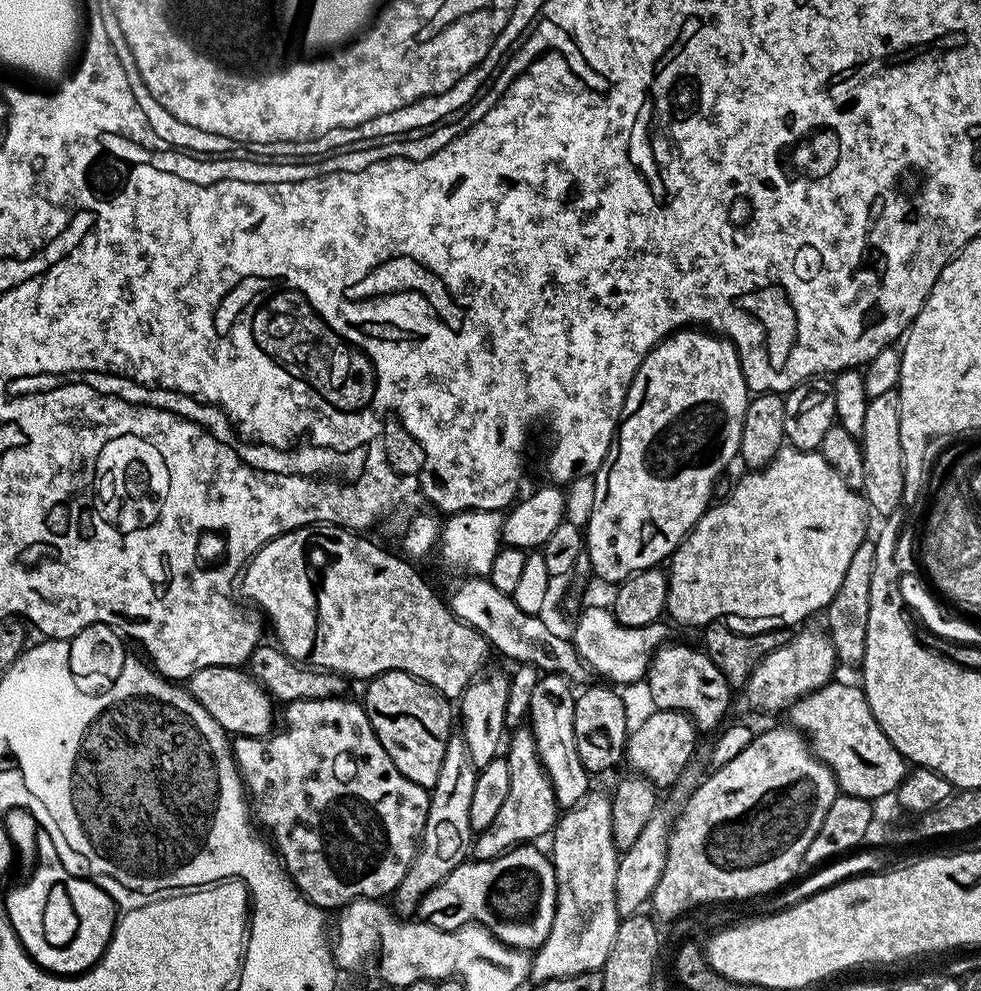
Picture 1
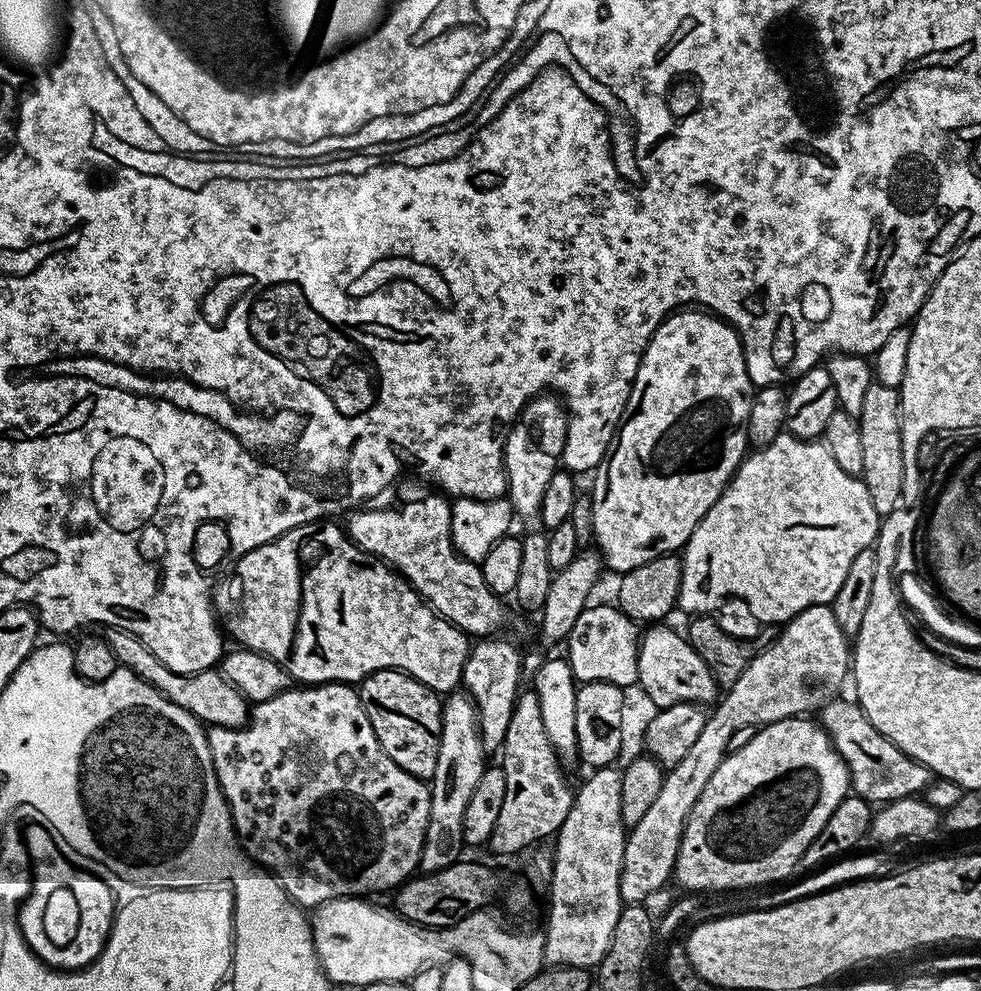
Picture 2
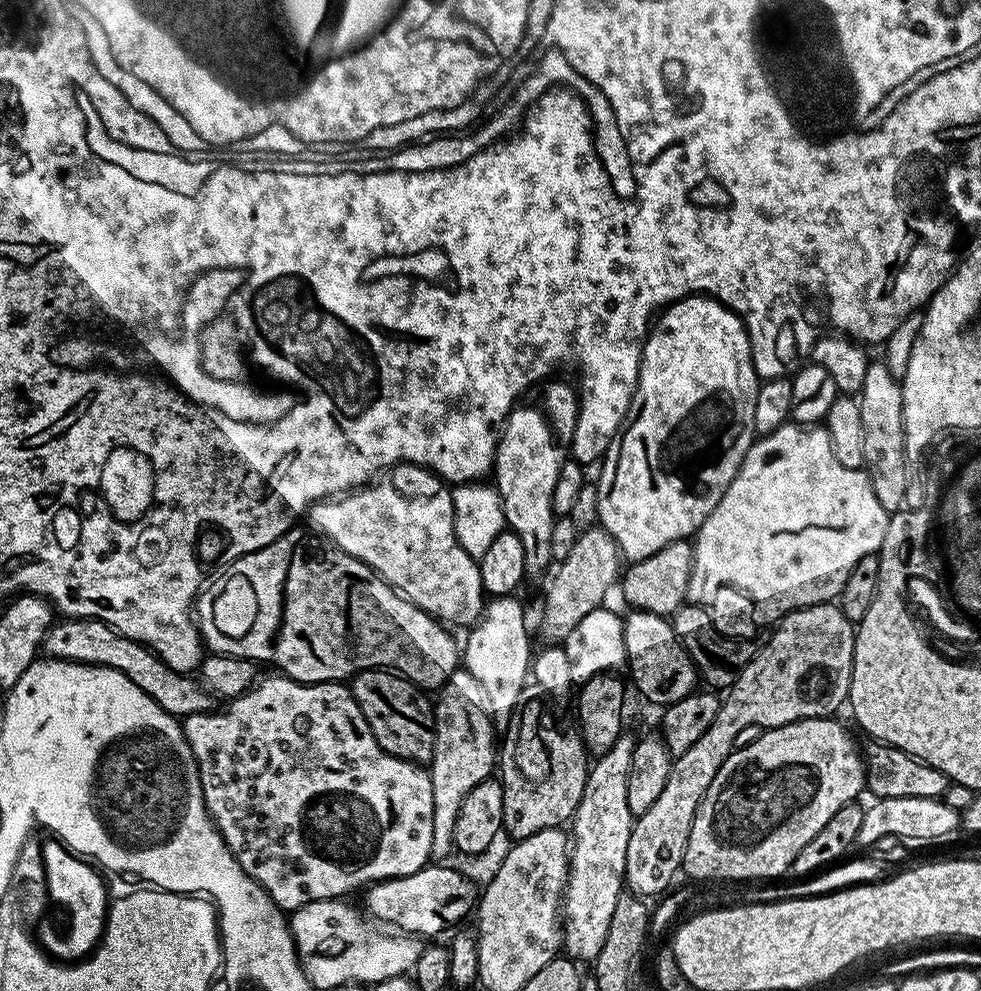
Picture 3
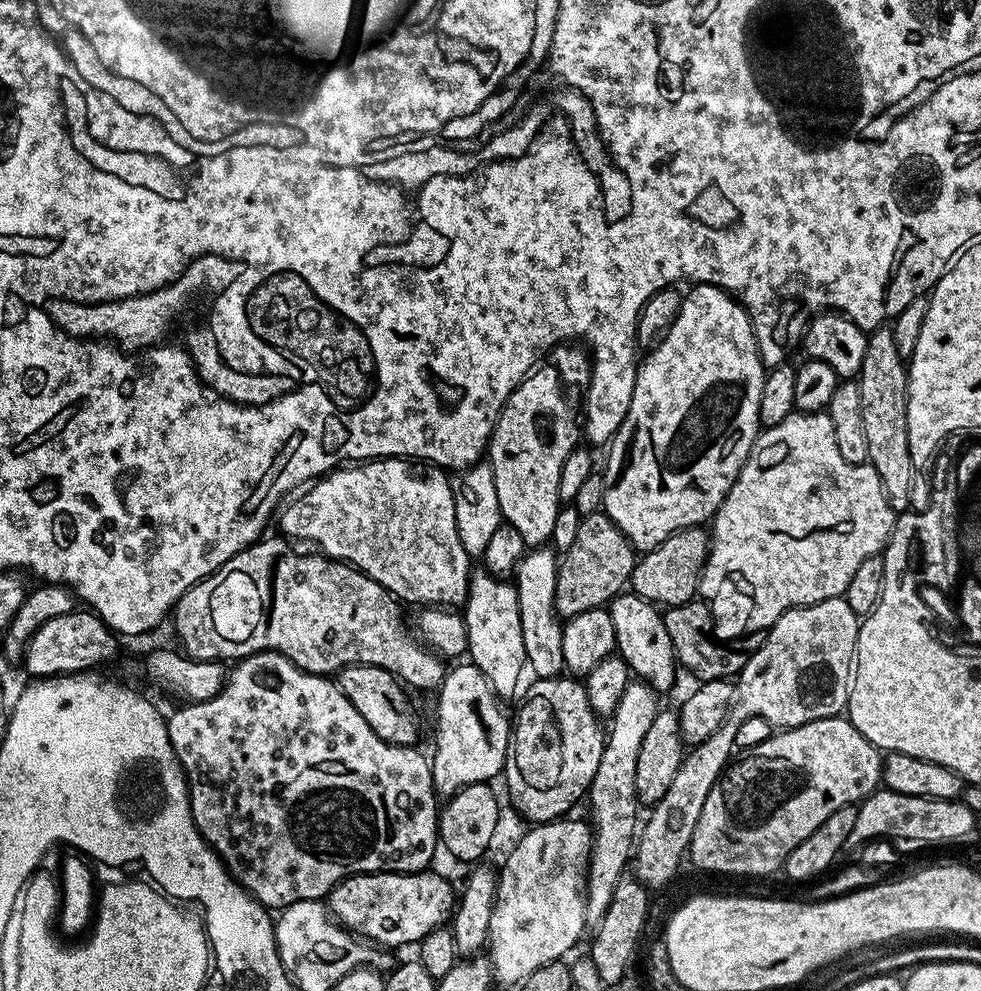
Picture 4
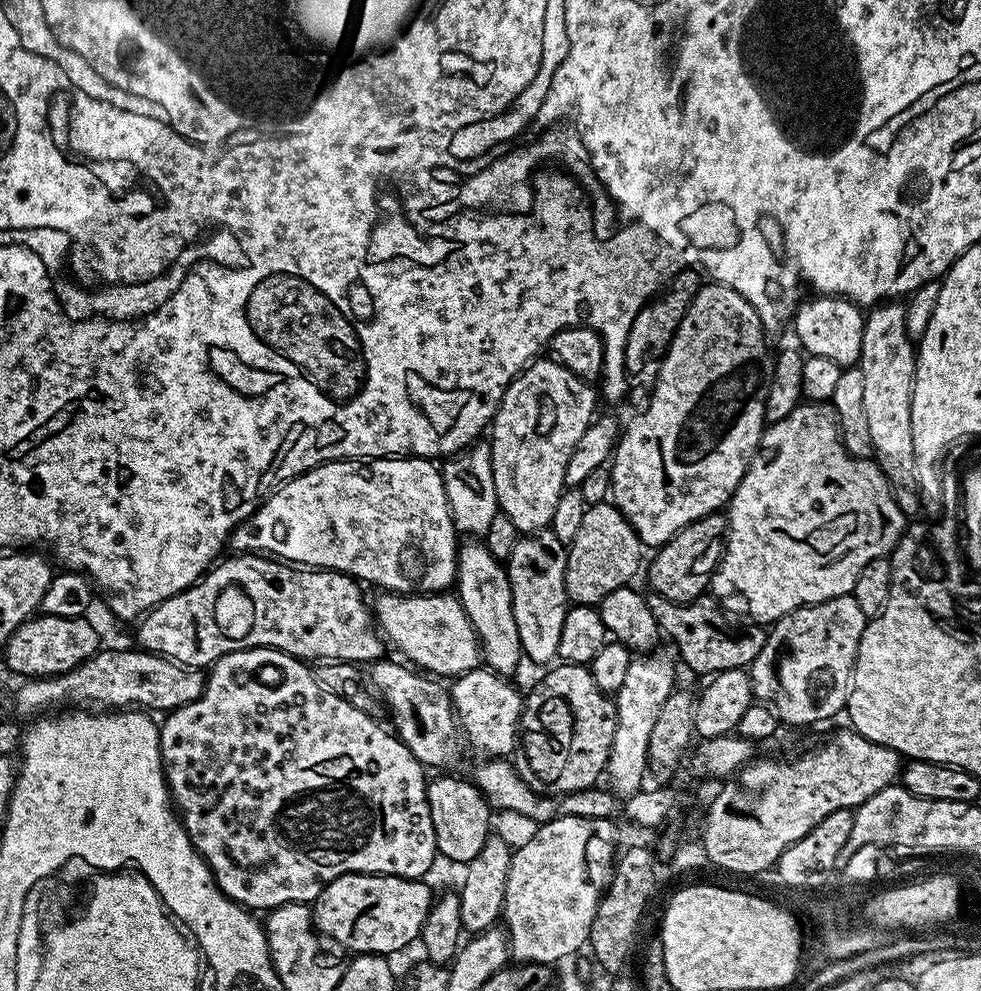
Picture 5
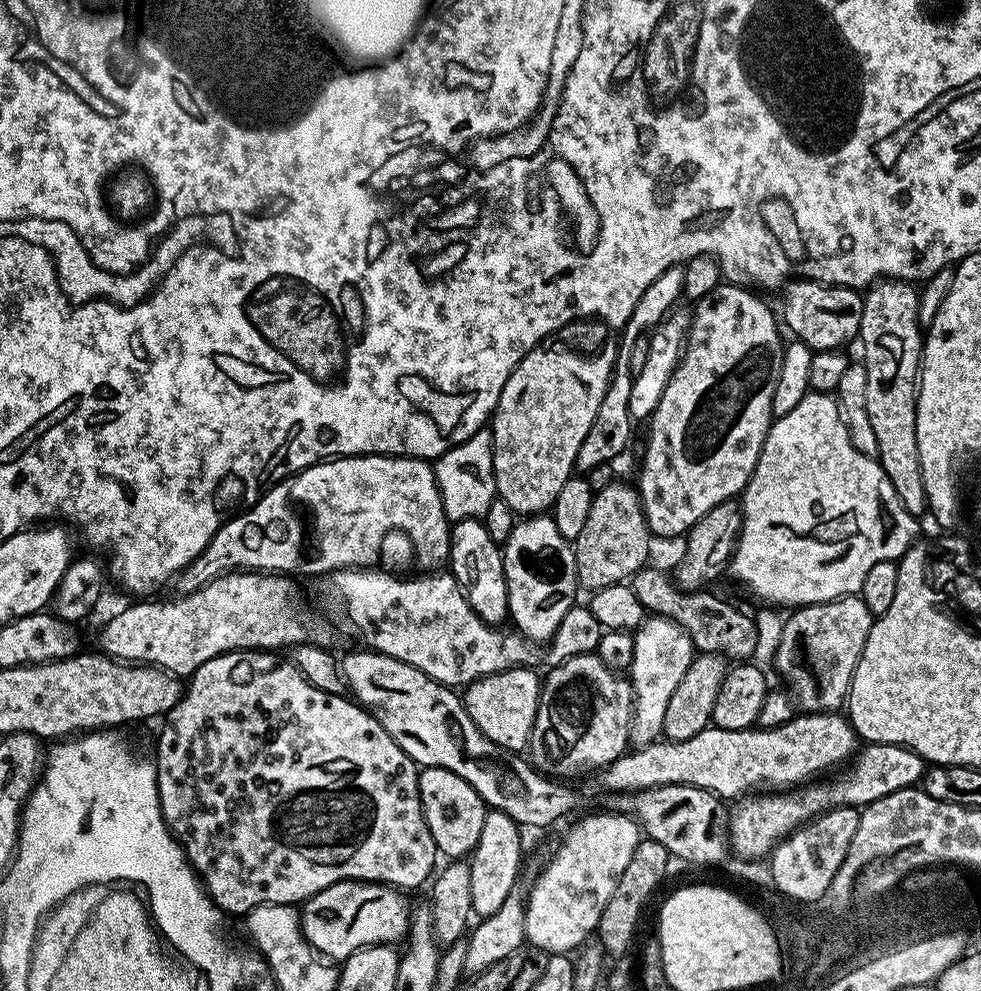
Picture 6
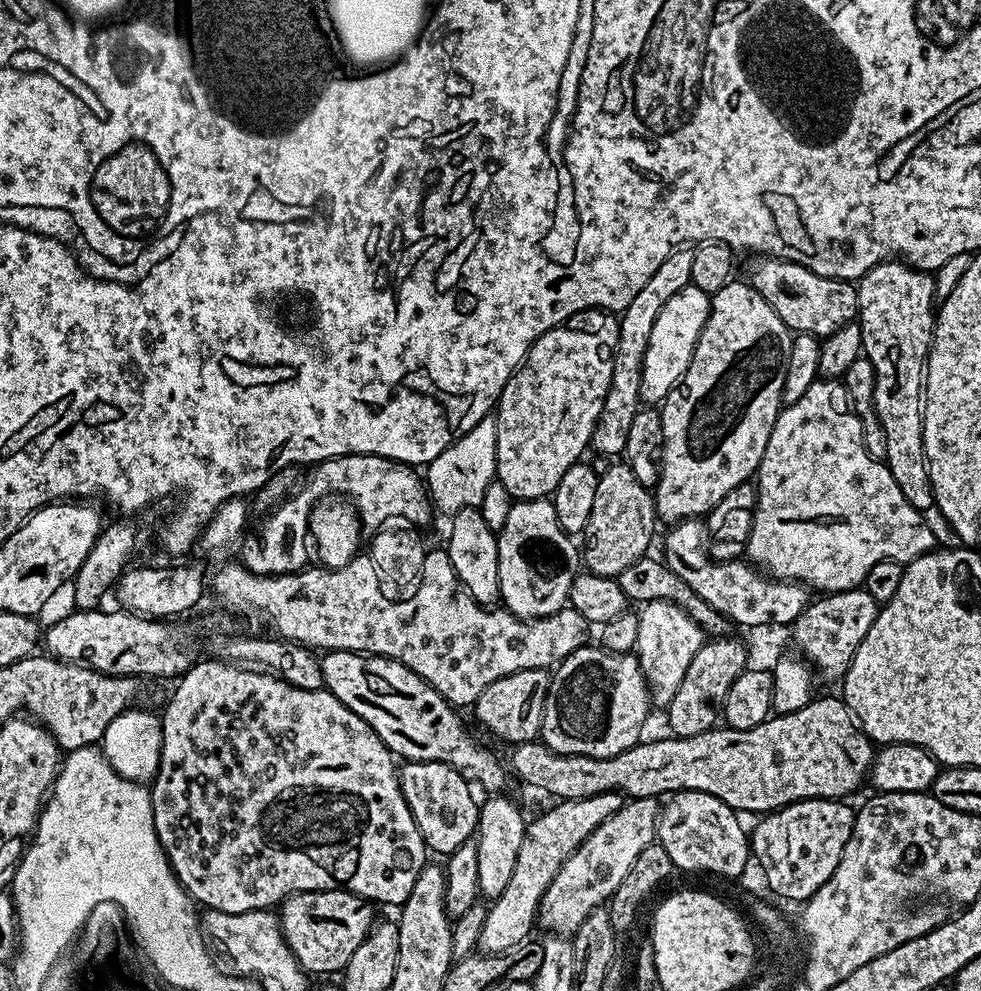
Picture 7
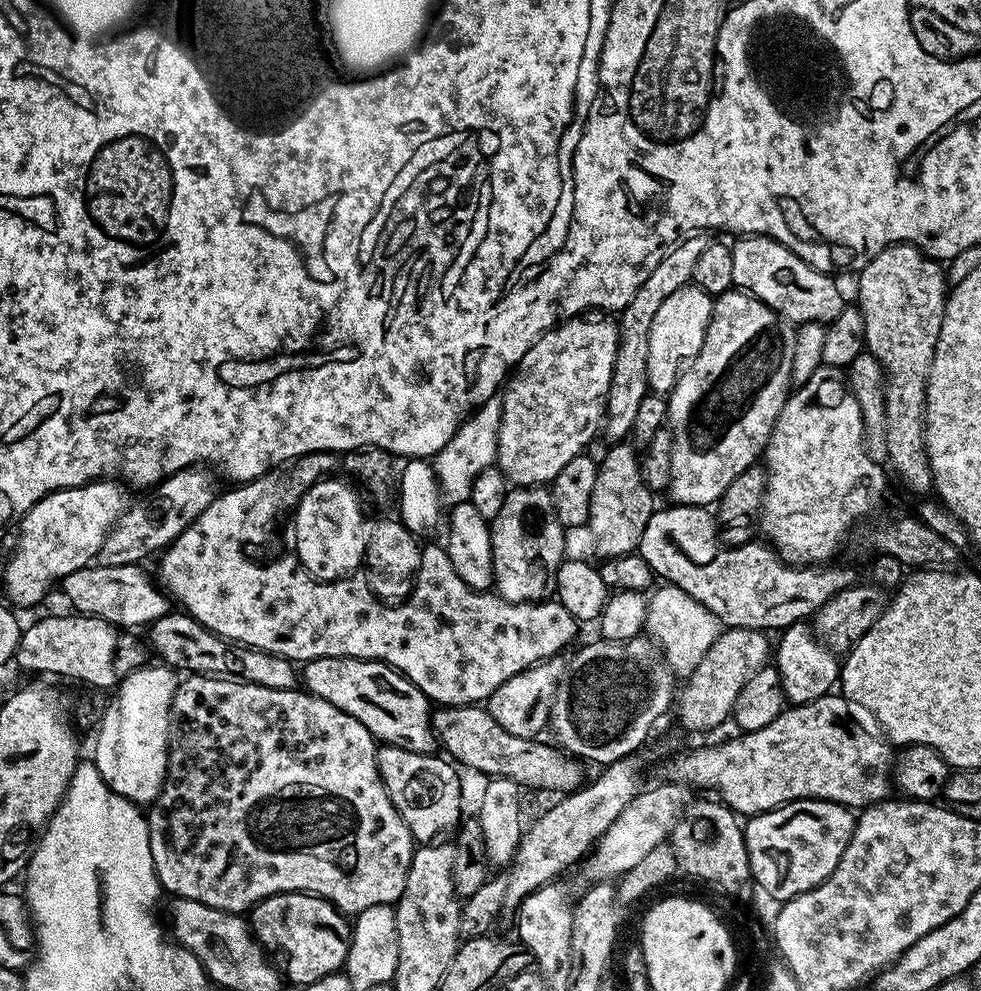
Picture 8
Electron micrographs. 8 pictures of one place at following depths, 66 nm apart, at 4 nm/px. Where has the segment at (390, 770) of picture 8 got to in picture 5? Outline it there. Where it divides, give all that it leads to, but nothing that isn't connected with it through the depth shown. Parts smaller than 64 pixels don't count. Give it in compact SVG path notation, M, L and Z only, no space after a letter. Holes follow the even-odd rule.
M440 774L437 780L428 780L428 801L430 802L430 818L434 822L434 838L436 850L445 861L456 866L466 866L482 846L486 846L488 837L493 831L493 809L483 792L471 779L459 780L456 776Z

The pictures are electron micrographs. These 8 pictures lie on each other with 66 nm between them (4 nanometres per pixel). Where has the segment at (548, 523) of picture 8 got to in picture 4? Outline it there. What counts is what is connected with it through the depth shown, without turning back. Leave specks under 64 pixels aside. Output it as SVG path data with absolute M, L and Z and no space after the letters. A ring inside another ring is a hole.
M536 546L525 551L520 559L520 565L514 573L514 583L518 594L518 606L522 614L522 642L526 642L526 654L528 655L527 667L536 671L535 675L540 678L558 676L565 671L564 655L562 654L562 638L564 630L561 617L556 615L556 570L558 556L551 547Z

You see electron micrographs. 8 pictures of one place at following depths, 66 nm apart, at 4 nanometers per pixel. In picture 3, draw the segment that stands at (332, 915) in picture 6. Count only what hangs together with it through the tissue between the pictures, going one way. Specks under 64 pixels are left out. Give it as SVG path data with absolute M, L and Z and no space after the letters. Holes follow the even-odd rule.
M429 863L422 870L393 880L378 880L363 893L367 915L384 926L407 932L417 938L436 936L443 928L456 924L478 903L478 888L463 871Z

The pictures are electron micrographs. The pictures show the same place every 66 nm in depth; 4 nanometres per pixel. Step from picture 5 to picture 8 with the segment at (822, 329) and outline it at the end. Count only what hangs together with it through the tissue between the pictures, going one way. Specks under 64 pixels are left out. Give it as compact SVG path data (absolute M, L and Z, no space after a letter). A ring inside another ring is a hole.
M741 235L737 240L740 241L731 245L730 254L734 285L737 289L755 296L793 326L827 326L834 318L838 318L838 314L842 314L846 300L829 273L811 268L806 262L802 262L802 258L798 258L798 254L769 236Z

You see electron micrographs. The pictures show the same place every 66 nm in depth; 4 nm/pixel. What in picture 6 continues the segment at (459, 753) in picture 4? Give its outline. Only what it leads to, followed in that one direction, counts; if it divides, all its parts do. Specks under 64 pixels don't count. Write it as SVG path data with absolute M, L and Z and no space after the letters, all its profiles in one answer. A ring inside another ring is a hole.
M517 666L508 668L505 672L495 672L467 685L462 696L464 709L470 714L478 730L482 730L482 734L490 738L490 742L494 742L505 752L523 753L528 747L528 739L532 737L542 683L541 677L536 677L532 671L531 667Z

